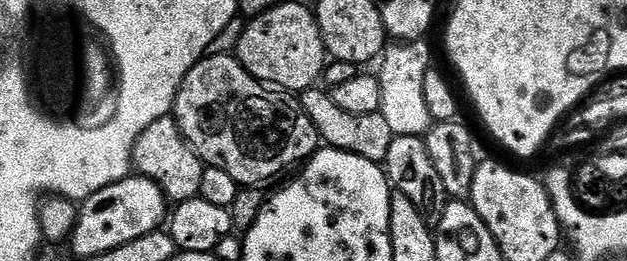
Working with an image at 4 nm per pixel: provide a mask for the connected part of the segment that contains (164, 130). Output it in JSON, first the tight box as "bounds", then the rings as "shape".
{"bounds":[131,114,205,205],"shape":[[[165,114],[157,121],[153,121],[137,137],[135,146],[131,150],[131,165],[138,174],[145,179],[152,179],[154,183],[163,191],[164,196],[172,204],[178,205],[196,198],[201,187],[201,173],[205,166],[199,154],[187,144],[183,134],[179,132],[179,127],[175,124],[174,118],[170,114]]]}

